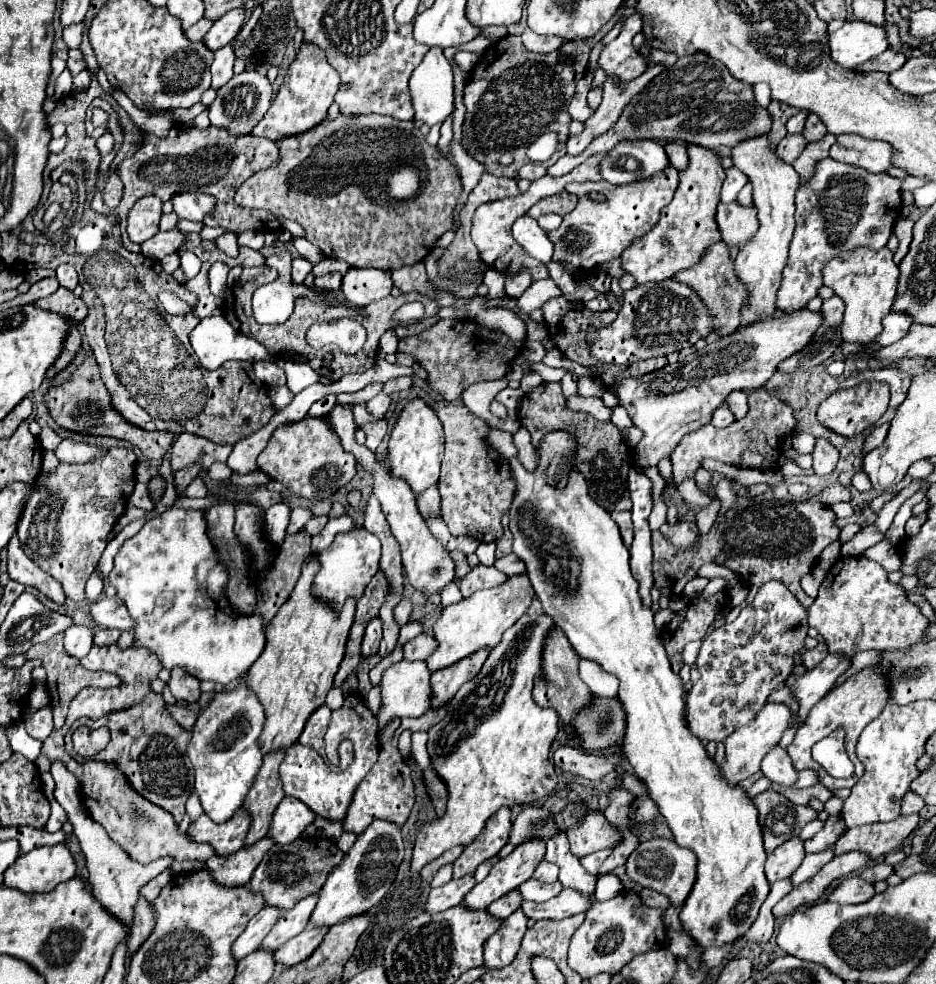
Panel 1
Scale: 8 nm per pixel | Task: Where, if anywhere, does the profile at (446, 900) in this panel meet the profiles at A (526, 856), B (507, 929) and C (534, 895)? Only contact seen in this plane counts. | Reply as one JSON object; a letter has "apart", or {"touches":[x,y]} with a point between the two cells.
{"A":{"touches":[467,893]},"B":"apart","C":"apart"}

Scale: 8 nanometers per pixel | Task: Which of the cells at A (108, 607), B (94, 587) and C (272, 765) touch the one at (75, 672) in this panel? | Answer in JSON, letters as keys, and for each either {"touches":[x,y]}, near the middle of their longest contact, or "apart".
{"A":"apart","B":"apart","C":"apart"}

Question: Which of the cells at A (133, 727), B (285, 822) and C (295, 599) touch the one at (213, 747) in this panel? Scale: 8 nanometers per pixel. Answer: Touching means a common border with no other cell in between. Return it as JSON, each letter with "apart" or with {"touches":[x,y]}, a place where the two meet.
{"A":{"touches":[190,760]},"B":"apart","C":{"touches":[263,713]}}

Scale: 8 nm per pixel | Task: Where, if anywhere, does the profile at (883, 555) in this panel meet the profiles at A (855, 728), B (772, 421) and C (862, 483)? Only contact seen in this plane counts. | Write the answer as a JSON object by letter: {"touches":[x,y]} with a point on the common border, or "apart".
{"A":"apart","B":"apart","C":"apart"}

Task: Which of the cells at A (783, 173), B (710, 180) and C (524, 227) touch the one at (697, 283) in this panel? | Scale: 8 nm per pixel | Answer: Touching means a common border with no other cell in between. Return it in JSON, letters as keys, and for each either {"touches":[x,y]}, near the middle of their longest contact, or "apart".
{"A":{"touches":[746,292]},"B":{"touches":[699,259]},"C":"apart"}

